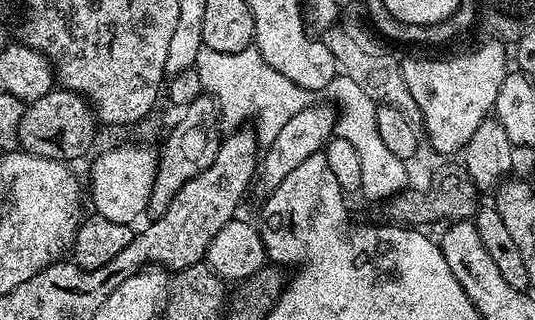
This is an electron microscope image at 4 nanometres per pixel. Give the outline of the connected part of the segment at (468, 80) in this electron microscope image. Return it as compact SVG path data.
M488 44L477 52L476 58L469 64L460 64L454 56L447 56L444 62L434 62L431 58L407 58L402 59L403 75L405 84L409 84L409 92L415 101L415 109L421 115L423 122L427 125L427 138L431 141L431 146L439 154L451 154L462 151L467 145L469 136L477 132L477 128L494 111L495 101L499 95L501 84L508 76L508 71L494 70L494 66L503 58L499 50L494 50L494 45Z

